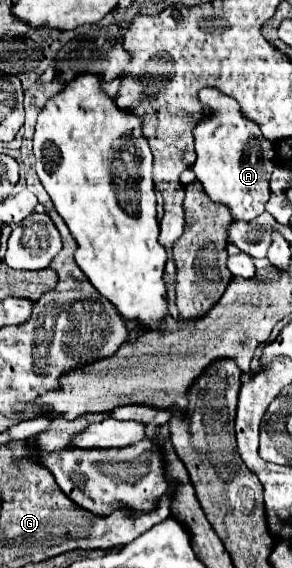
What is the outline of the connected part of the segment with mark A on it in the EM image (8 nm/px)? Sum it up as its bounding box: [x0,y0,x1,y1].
[193,88,275,220]

